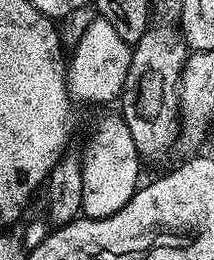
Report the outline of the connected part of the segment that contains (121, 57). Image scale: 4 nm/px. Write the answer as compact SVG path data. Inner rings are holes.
M100 18L93 21L81 32L77 45L73 48L73 56L67 60L67 79L69 95L74 101L97 100L100 96L120 97L127 82L127 70L131 70L132 47L119 38L119 33L111 22Z

